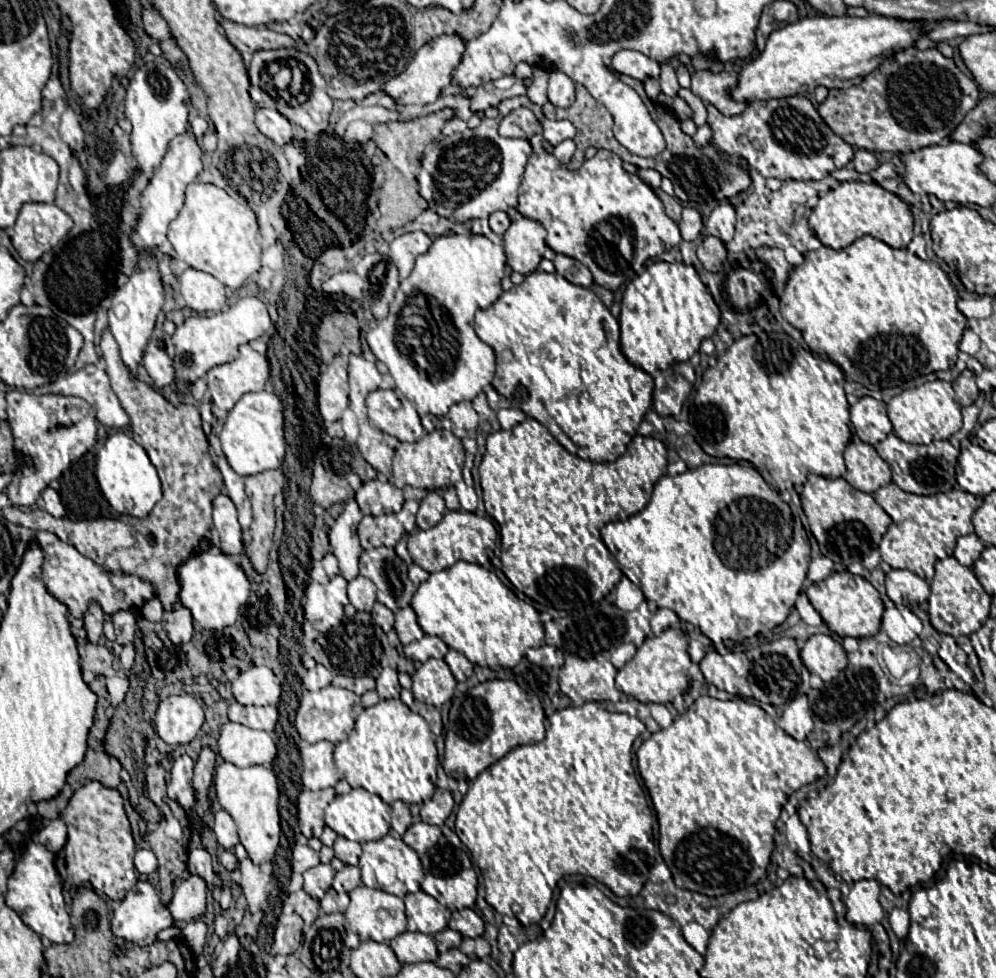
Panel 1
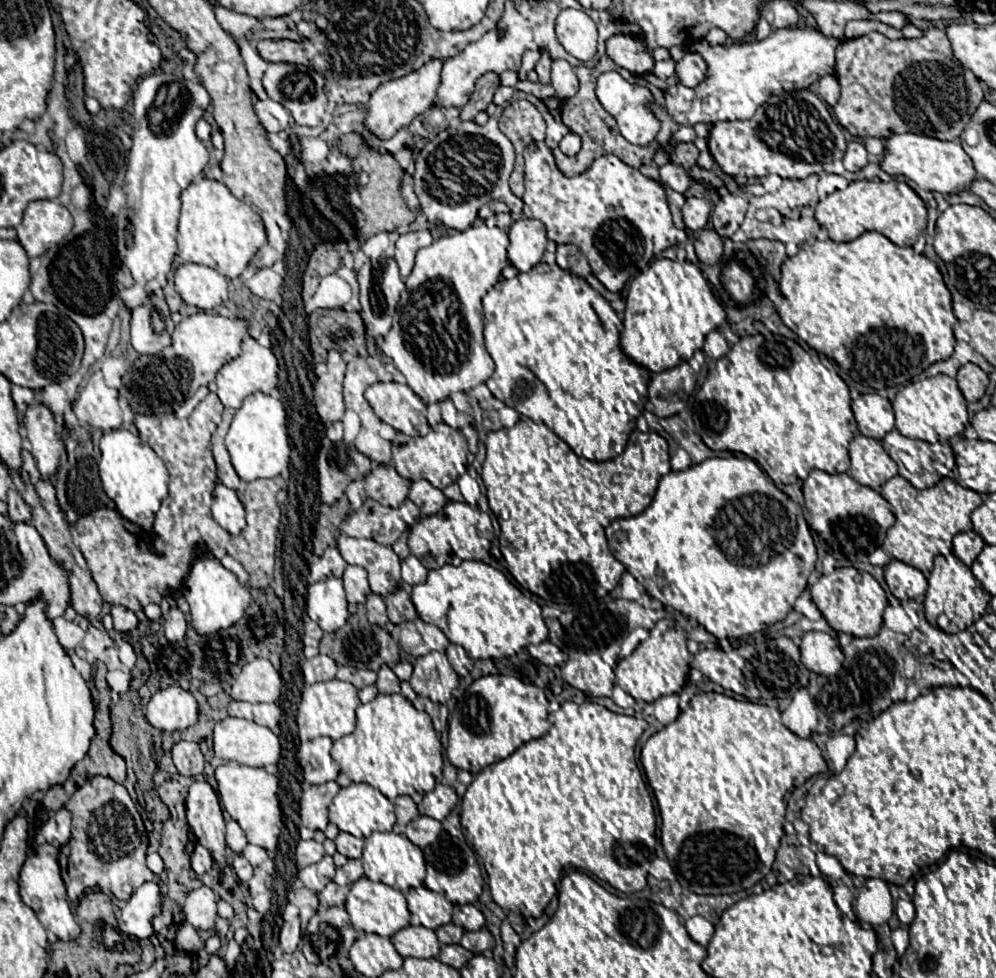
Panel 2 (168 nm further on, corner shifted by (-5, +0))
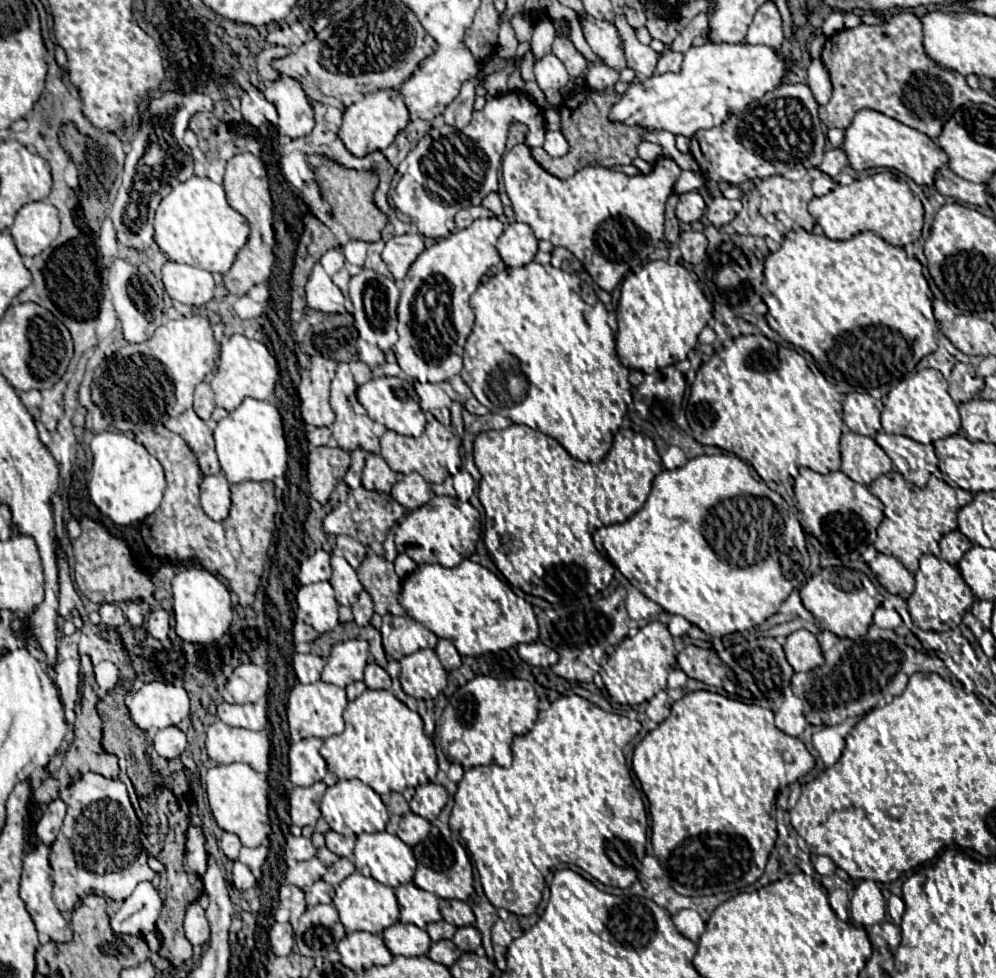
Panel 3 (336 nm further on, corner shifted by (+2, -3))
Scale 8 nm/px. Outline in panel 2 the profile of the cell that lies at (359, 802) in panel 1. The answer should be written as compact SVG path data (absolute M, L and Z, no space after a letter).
M351 784L347 788L341 788L329 804L329 822L333 822L341 832L353 834L358 838L367 838L373 832L389 832L393 828L395 808L377 788L369 784Z

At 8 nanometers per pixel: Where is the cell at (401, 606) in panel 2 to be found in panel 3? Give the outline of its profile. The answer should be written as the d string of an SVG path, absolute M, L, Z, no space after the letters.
M368 549L364 561L356 569L360 583L370 593L374 601L374 611L378 615L402 615L404 609L398 603L398 595L402 589L402 581L394 571L394 563L386 557L378 557L372 549Z

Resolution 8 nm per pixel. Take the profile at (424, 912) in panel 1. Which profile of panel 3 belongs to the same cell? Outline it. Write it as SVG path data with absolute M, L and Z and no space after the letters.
M404 883L396 887L398 907L400 907L400 921L412 923L420 929L424 929L432 921L440 921L440 909L438 909L438 897L434 893L428 893L414 883Z

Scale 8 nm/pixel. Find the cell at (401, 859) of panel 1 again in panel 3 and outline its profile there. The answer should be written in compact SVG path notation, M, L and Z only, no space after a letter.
M388 831L358 835L354 865L362 875L366 875L368 865L370 875L390 887L410 883L416 871L412 849L398 835L390 835Z

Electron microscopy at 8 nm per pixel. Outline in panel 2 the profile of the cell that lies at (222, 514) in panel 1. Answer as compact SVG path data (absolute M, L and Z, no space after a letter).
M217 484L213 492L213 506L211 506L215 522L227 530L229 534L237 536L245 530L245 510L239 502L237 494L223 484Z

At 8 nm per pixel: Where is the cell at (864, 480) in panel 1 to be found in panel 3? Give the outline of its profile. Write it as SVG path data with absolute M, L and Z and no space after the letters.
M846 431L840 439L840 453L842 453L840 471L860 485L870 485L880 475L892 471L890 457L872 437Z

